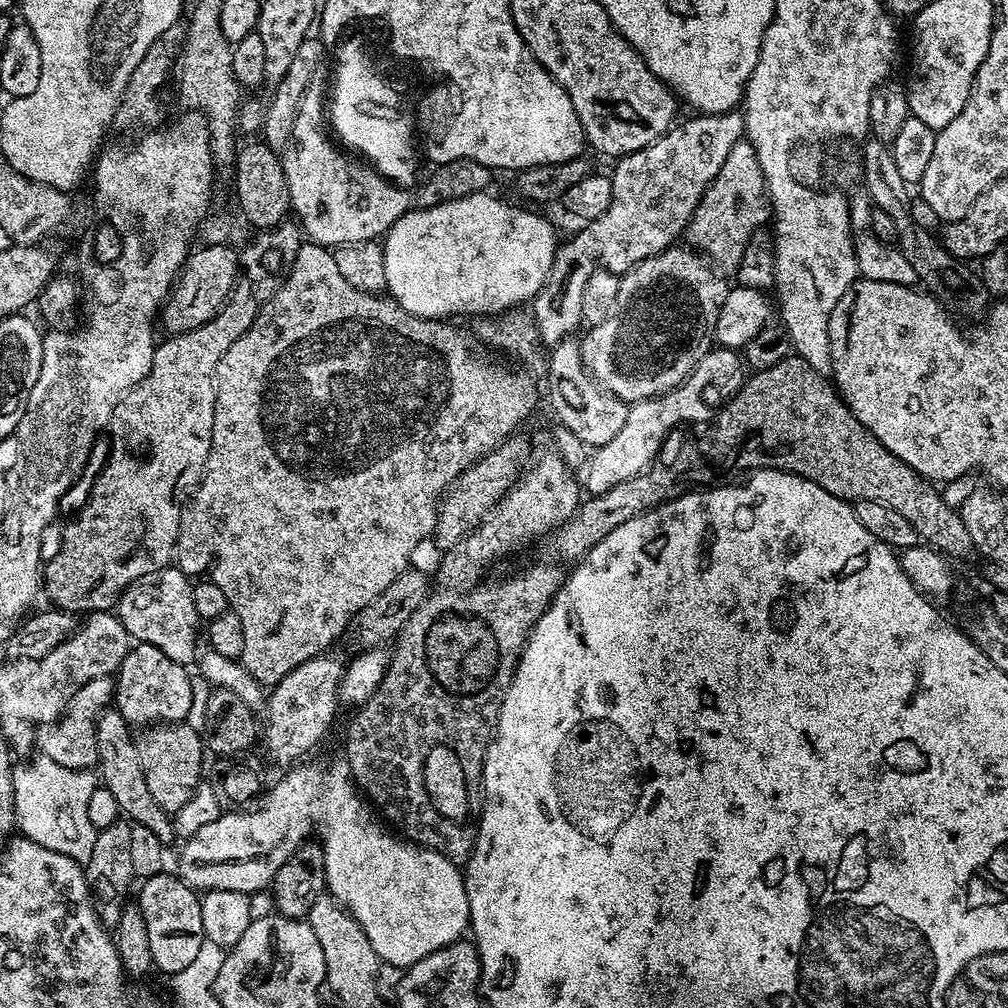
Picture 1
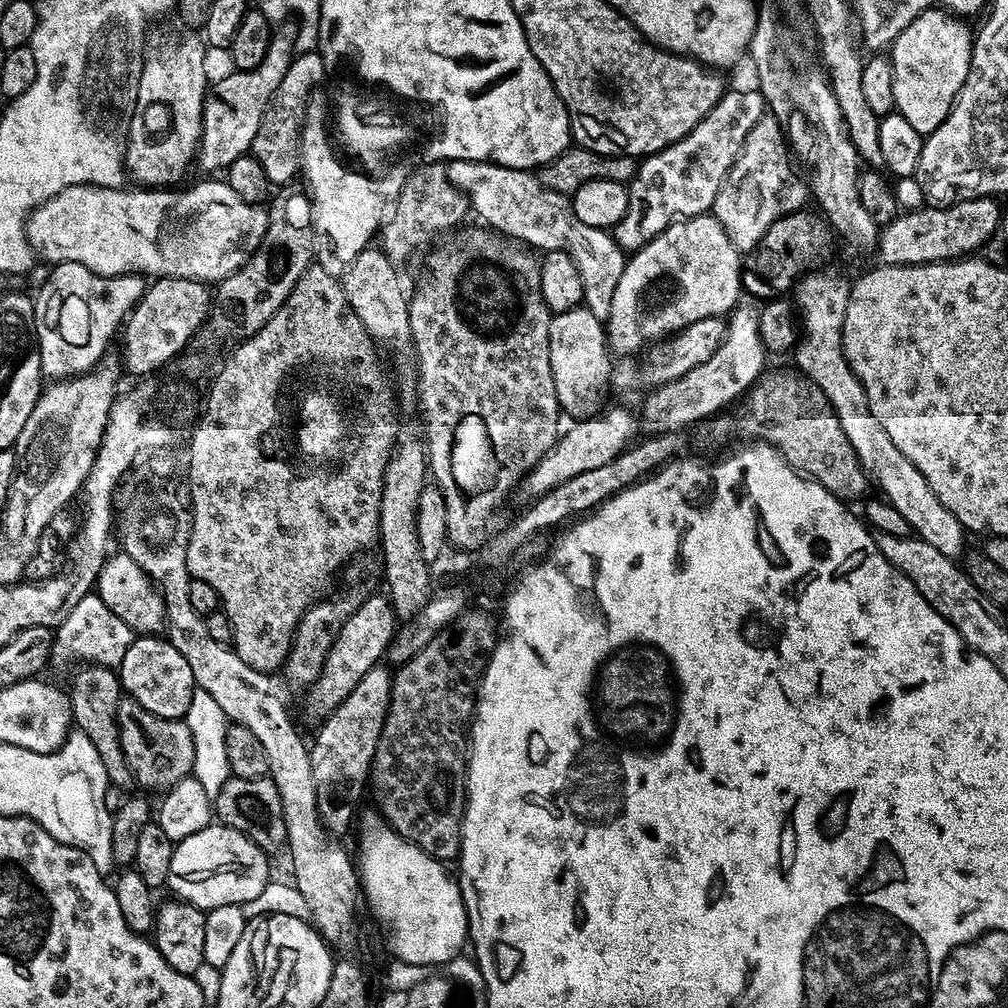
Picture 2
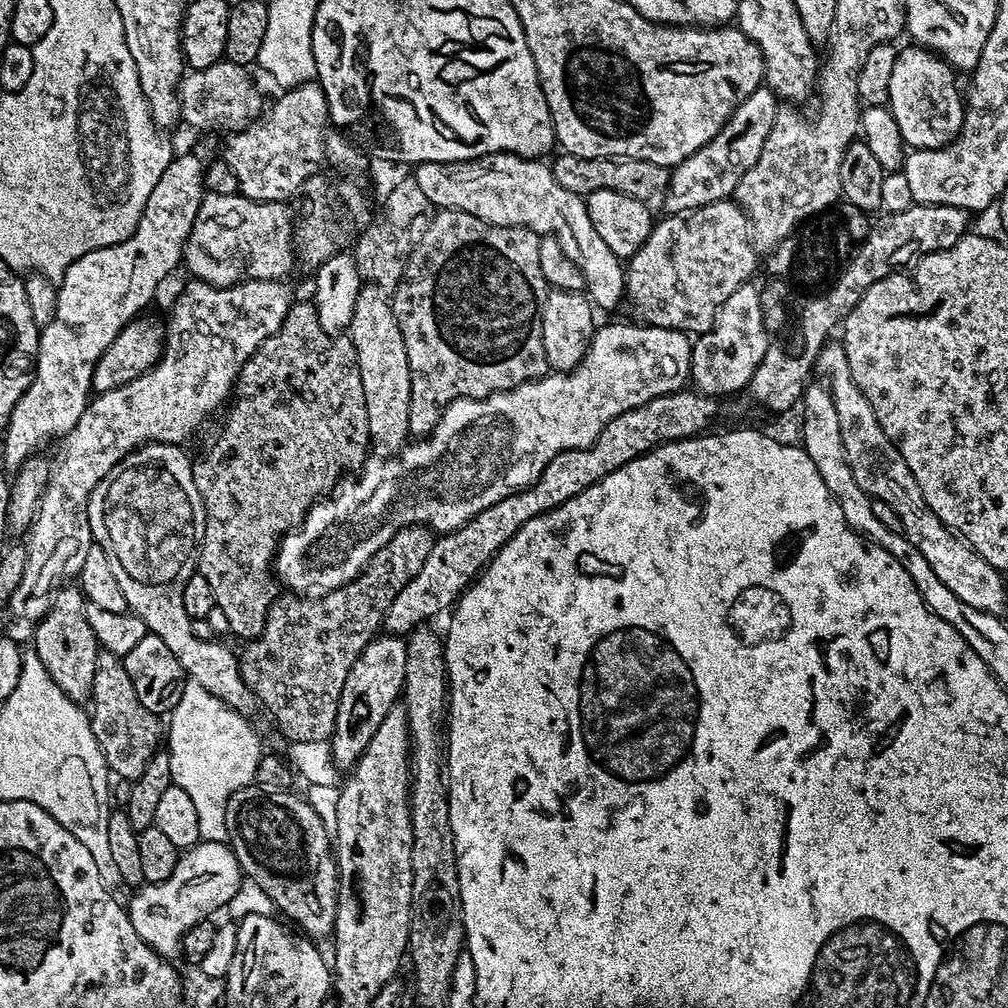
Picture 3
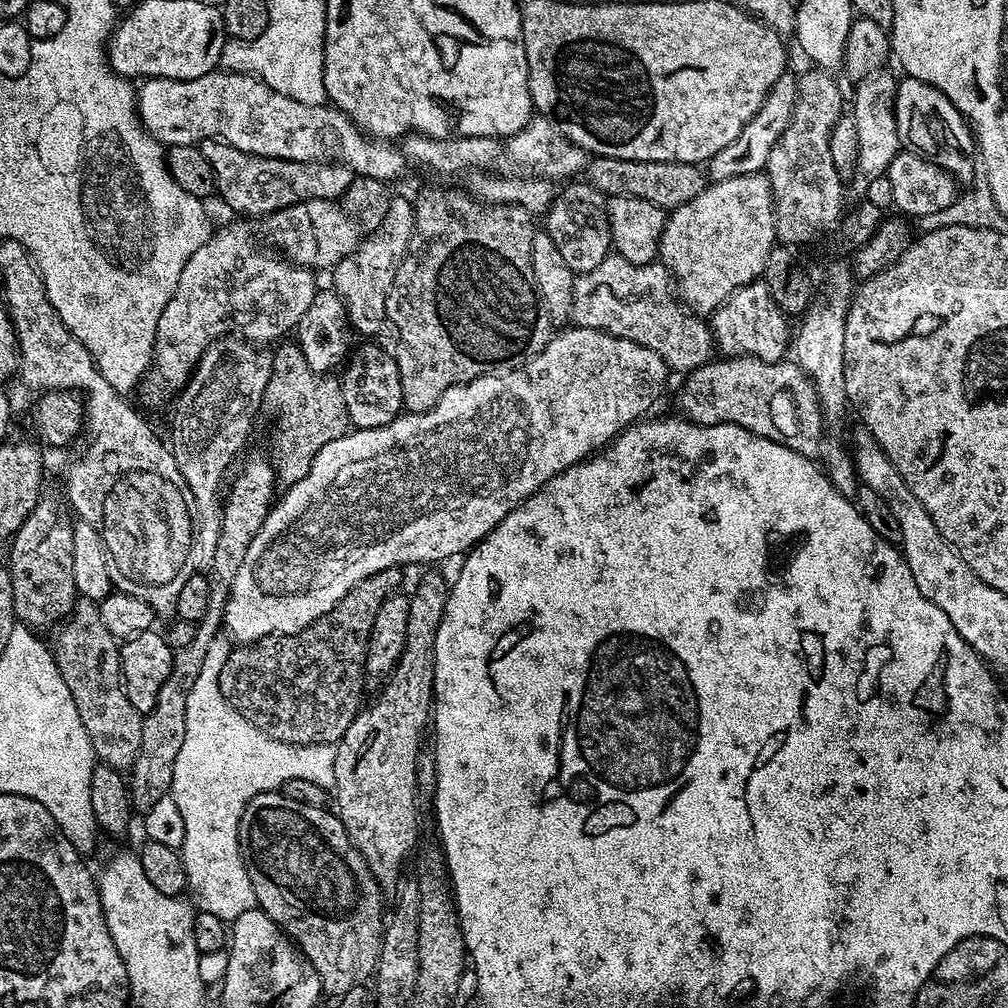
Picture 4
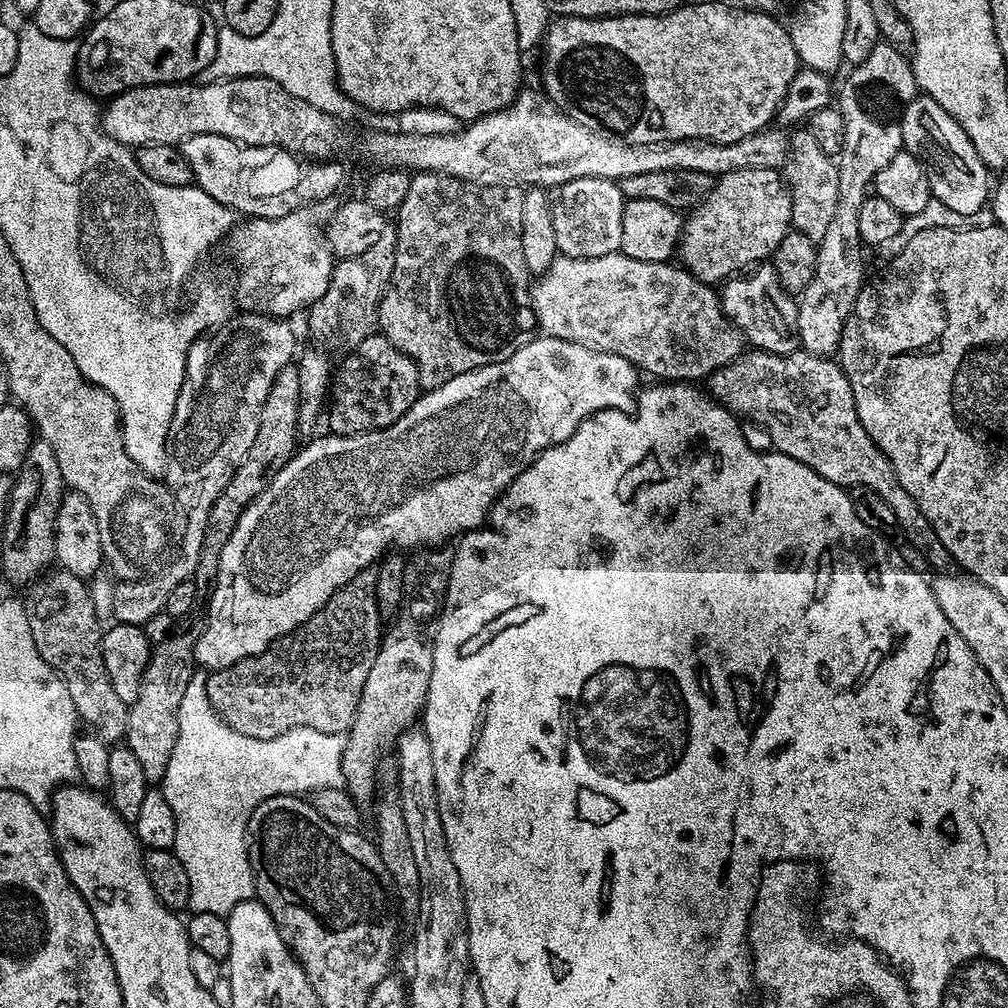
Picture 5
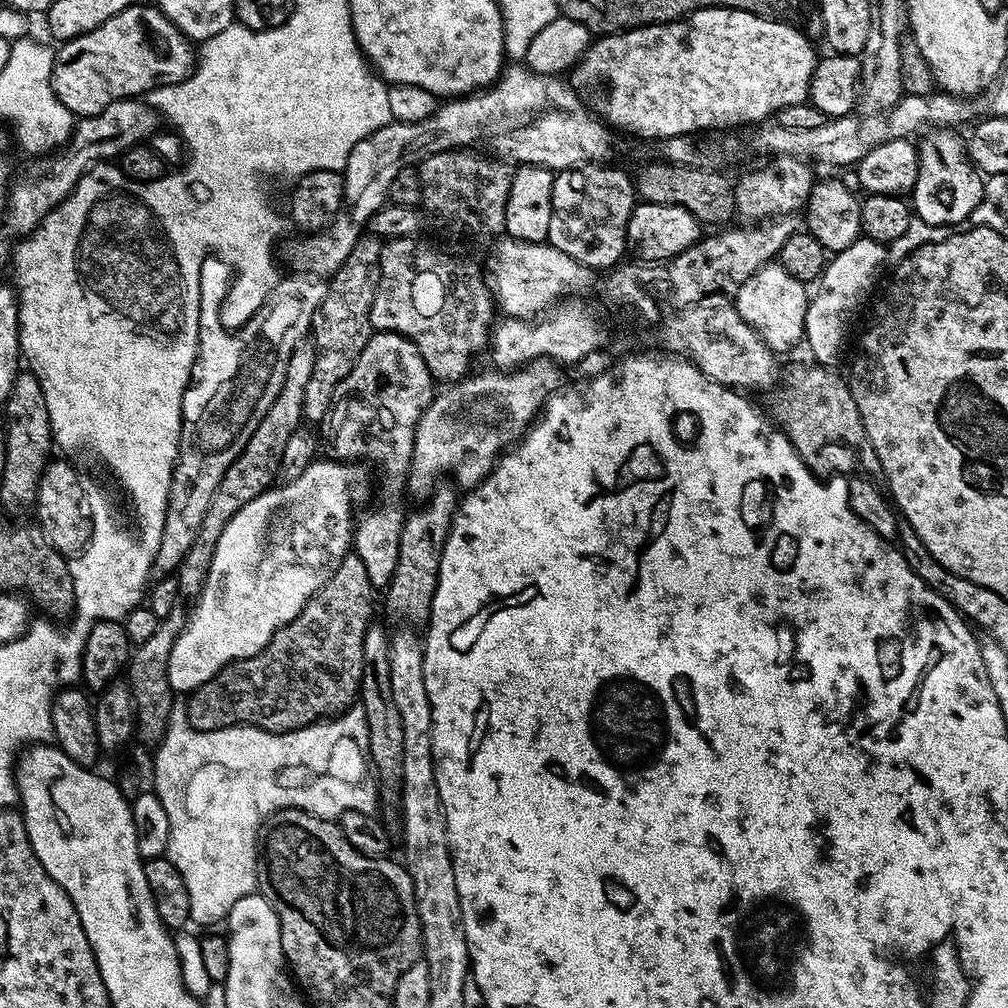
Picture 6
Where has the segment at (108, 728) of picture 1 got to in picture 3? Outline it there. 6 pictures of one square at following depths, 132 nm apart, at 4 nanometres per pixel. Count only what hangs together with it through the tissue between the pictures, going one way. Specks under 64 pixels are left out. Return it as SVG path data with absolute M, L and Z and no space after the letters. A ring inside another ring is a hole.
M65 586L52 598L50 610L41 620L35 621L36 648L34 655L54 678L58 690L76 704L83 705L91 697L94 686L94 666L101 652L94 630L86 618L86 601L83 592L76 586Z

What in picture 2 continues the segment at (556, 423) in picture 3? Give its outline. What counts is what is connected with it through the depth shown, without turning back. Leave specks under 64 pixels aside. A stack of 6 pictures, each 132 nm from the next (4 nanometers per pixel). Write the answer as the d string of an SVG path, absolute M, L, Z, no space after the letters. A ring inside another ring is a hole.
M719 316L702 318L702 322L694 322L690 326L686 326L681 332L653 343L639 357L641 364L636 365L637 361L632 358L621 359L619 361L620 365L617 363L612 369L611 387L613 389L615 387L644 387L644 390L651 390L666 382L674 382L678 378L682 378L682 374L694 370L694 366L702 366L702 362L706 362L706 358L710 358L710 354L714 354L714 350L724 339L725 327L725 321Z

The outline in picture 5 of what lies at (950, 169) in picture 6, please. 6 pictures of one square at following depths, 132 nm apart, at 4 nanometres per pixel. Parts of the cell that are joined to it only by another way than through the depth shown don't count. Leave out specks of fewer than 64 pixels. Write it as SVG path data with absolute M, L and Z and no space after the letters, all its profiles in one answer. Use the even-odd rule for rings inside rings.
M923 94L917 95L904 107L900 125L904 139L903 151L920 159L921 166L926 170L932 199L942 202L955 213L977 215L979 208L983 204L985 207L990 200L990 169L984 165L982 158L978 158L978 150L970 146L970 138L966 138L962 126L958 126L958 122L954 122L954 118L950 118L950 114L938 106L938 102Z

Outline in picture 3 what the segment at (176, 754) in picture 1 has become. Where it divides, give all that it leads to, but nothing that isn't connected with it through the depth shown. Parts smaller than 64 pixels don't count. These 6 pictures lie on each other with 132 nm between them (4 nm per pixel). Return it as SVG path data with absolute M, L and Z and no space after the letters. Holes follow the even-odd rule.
M101 650L94 666L94 686L90 697L90 719L94 738L108 763L109 773L122 779L136 781L143 773L148 760L161 747L162 728L155 724L154 714L138 702L134 682L126 674L121 657Z

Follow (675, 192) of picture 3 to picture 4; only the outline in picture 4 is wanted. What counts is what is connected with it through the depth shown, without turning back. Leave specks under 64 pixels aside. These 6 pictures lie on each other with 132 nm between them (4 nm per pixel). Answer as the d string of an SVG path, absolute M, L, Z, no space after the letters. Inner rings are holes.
M786 70L774 82L772 93L762 102L762 106L746 126L742 126L742 134L730 142L730 146L722 146L718 154L714 154L706 162L706 176L709 181L725 180L726 178L738 178L742 174L754 174L755 172L763 173L768 167L770 150L782 138L786 126L790 126L790 118L794 112L796 99L800 93L799 79L791 71Z

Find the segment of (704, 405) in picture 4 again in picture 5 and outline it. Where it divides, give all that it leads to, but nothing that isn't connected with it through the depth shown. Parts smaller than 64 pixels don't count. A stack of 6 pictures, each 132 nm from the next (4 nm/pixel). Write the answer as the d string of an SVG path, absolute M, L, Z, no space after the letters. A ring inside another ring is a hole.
M748 350L736 357L726 366L715 368L706 378L706 392L715 403L728 409L733 416L741 421L749 420L757 424L768 435L768 440L773 449L798 462L802 462L808 468L813 468L822 478L840 485L845 490L866 486L874 490L894 510L897 529L908 539L908 544L920 556L925 556L932 564L940 564L946 560L946 553L940 545L940 539L934 534L926 514L918 506L910 494L898 482L896 472L890 466L886 454L878 450L878 446L866 434L862 422L858 418L858 410L854 406L854 394L850 390L850 382L846 374L841 370L835 359L827 356L815 356L803 350L787 352L779 356L773 352Z

